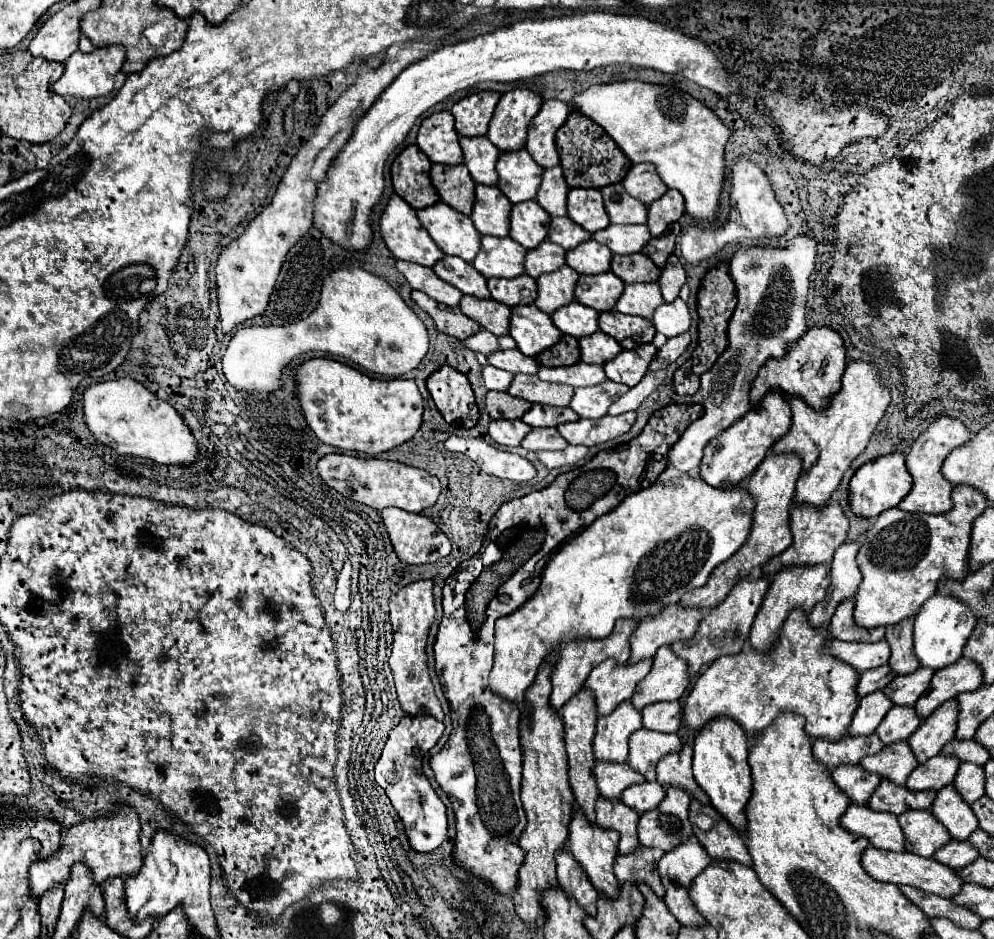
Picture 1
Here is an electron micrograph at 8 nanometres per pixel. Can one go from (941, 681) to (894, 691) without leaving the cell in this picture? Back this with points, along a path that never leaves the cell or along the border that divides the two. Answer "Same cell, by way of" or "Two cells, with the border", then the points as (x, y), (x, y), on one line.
Two cells, with the border (914, 707), (920, 696), (923, 696), (924, 692), (927, 691), (935, 671)

